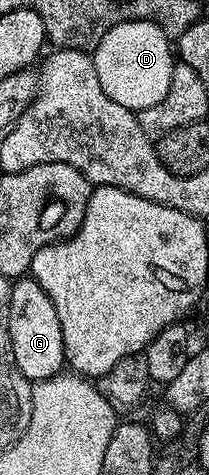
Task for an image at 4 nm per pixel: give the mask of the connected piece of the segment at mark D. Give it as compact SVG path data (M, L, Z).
M145 19L120 22L102 37L92 52L98 83L112 101L134 112L158 105L170 89L176 64L171 40L162 29Z

